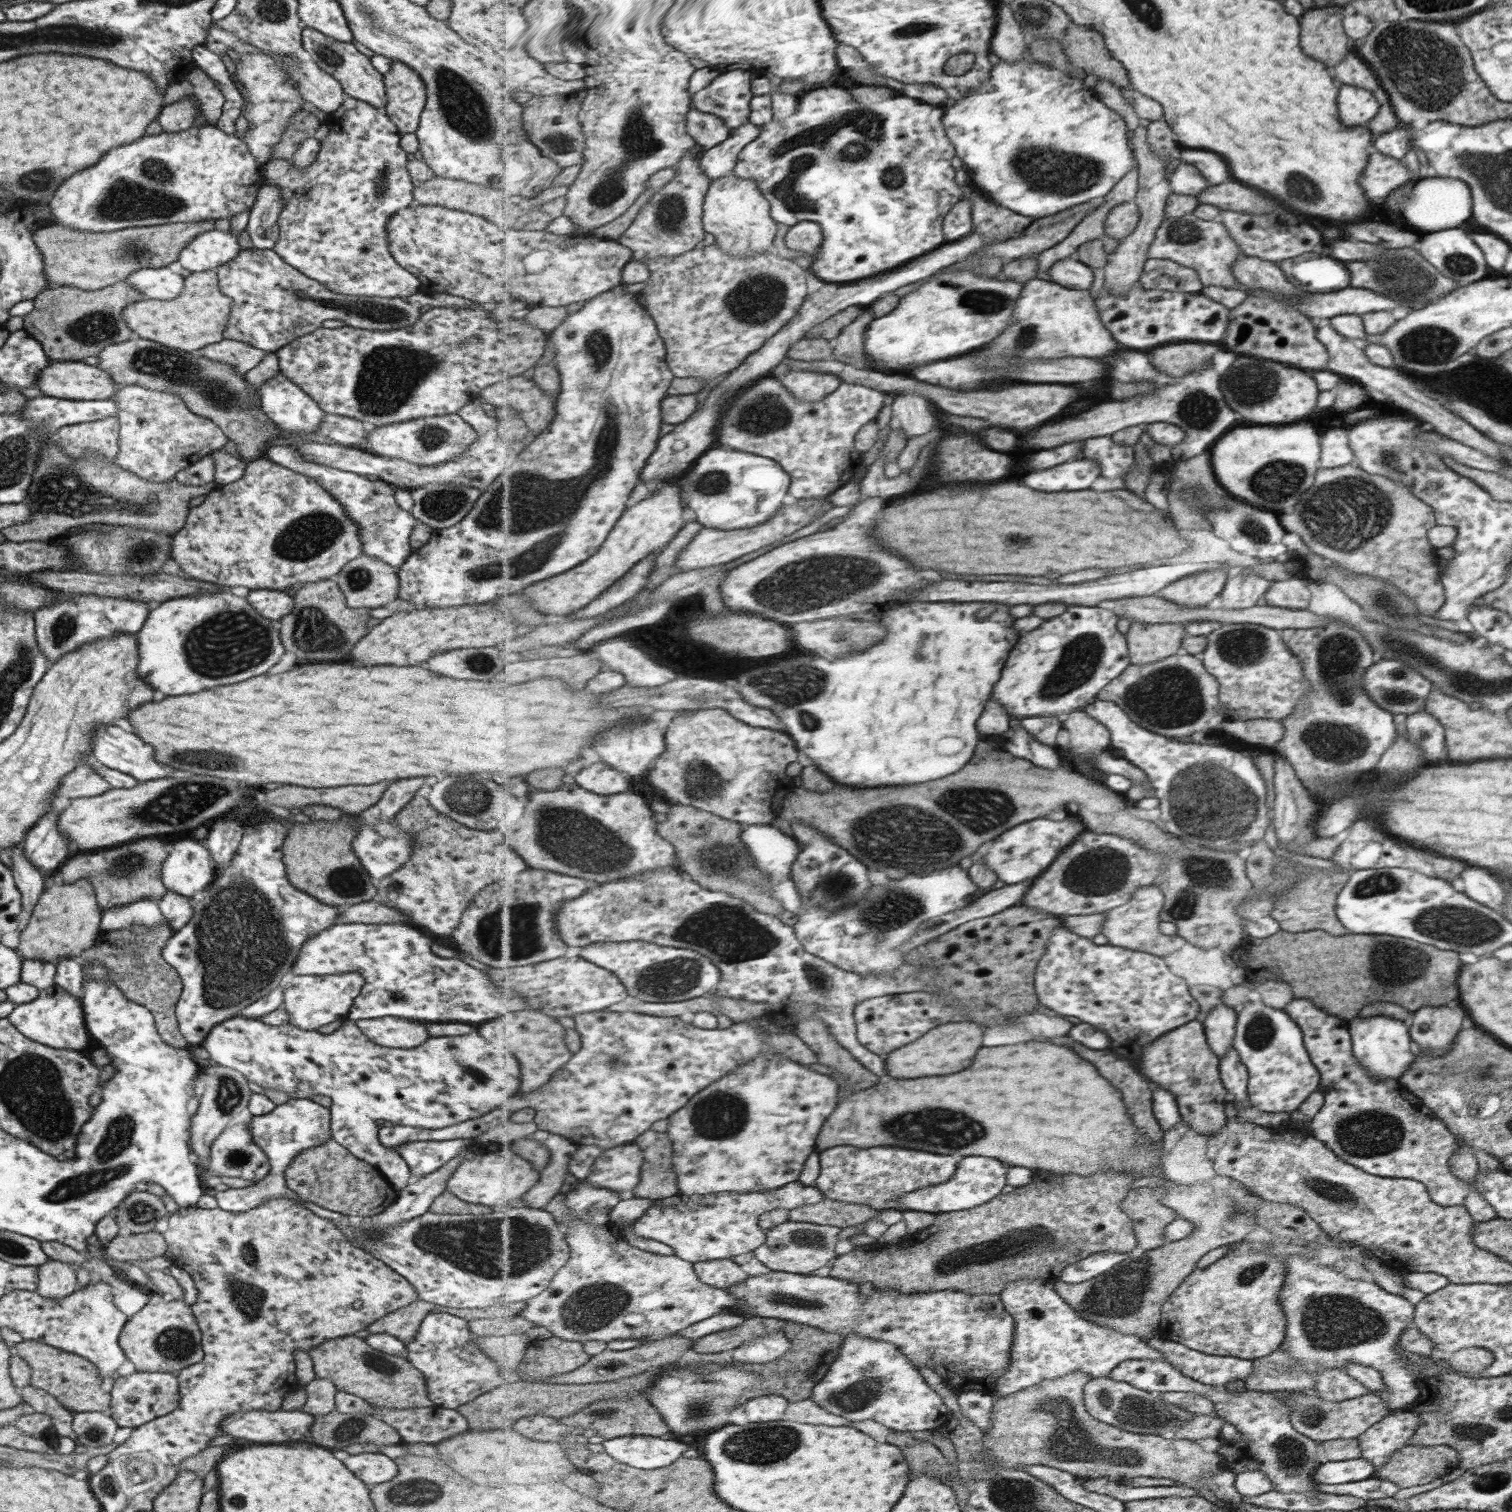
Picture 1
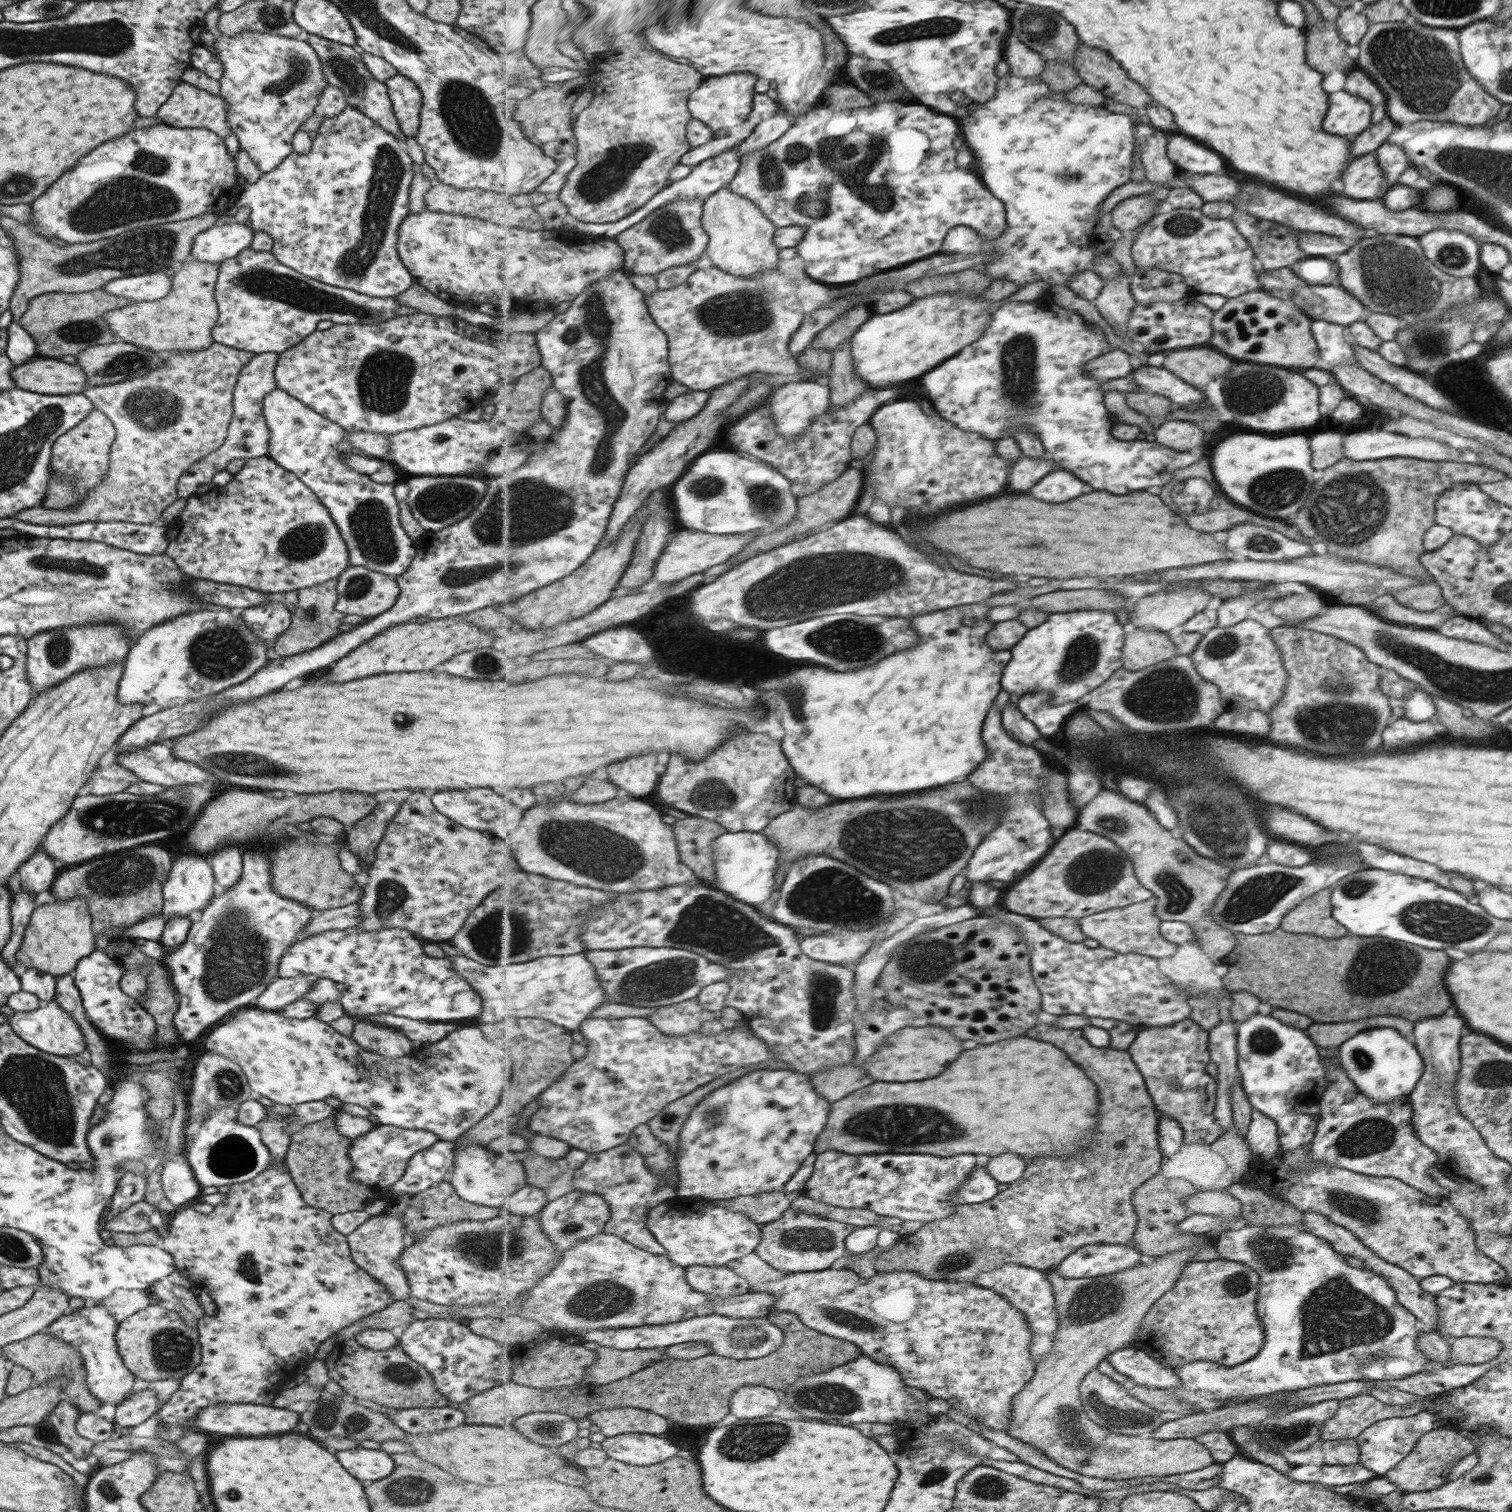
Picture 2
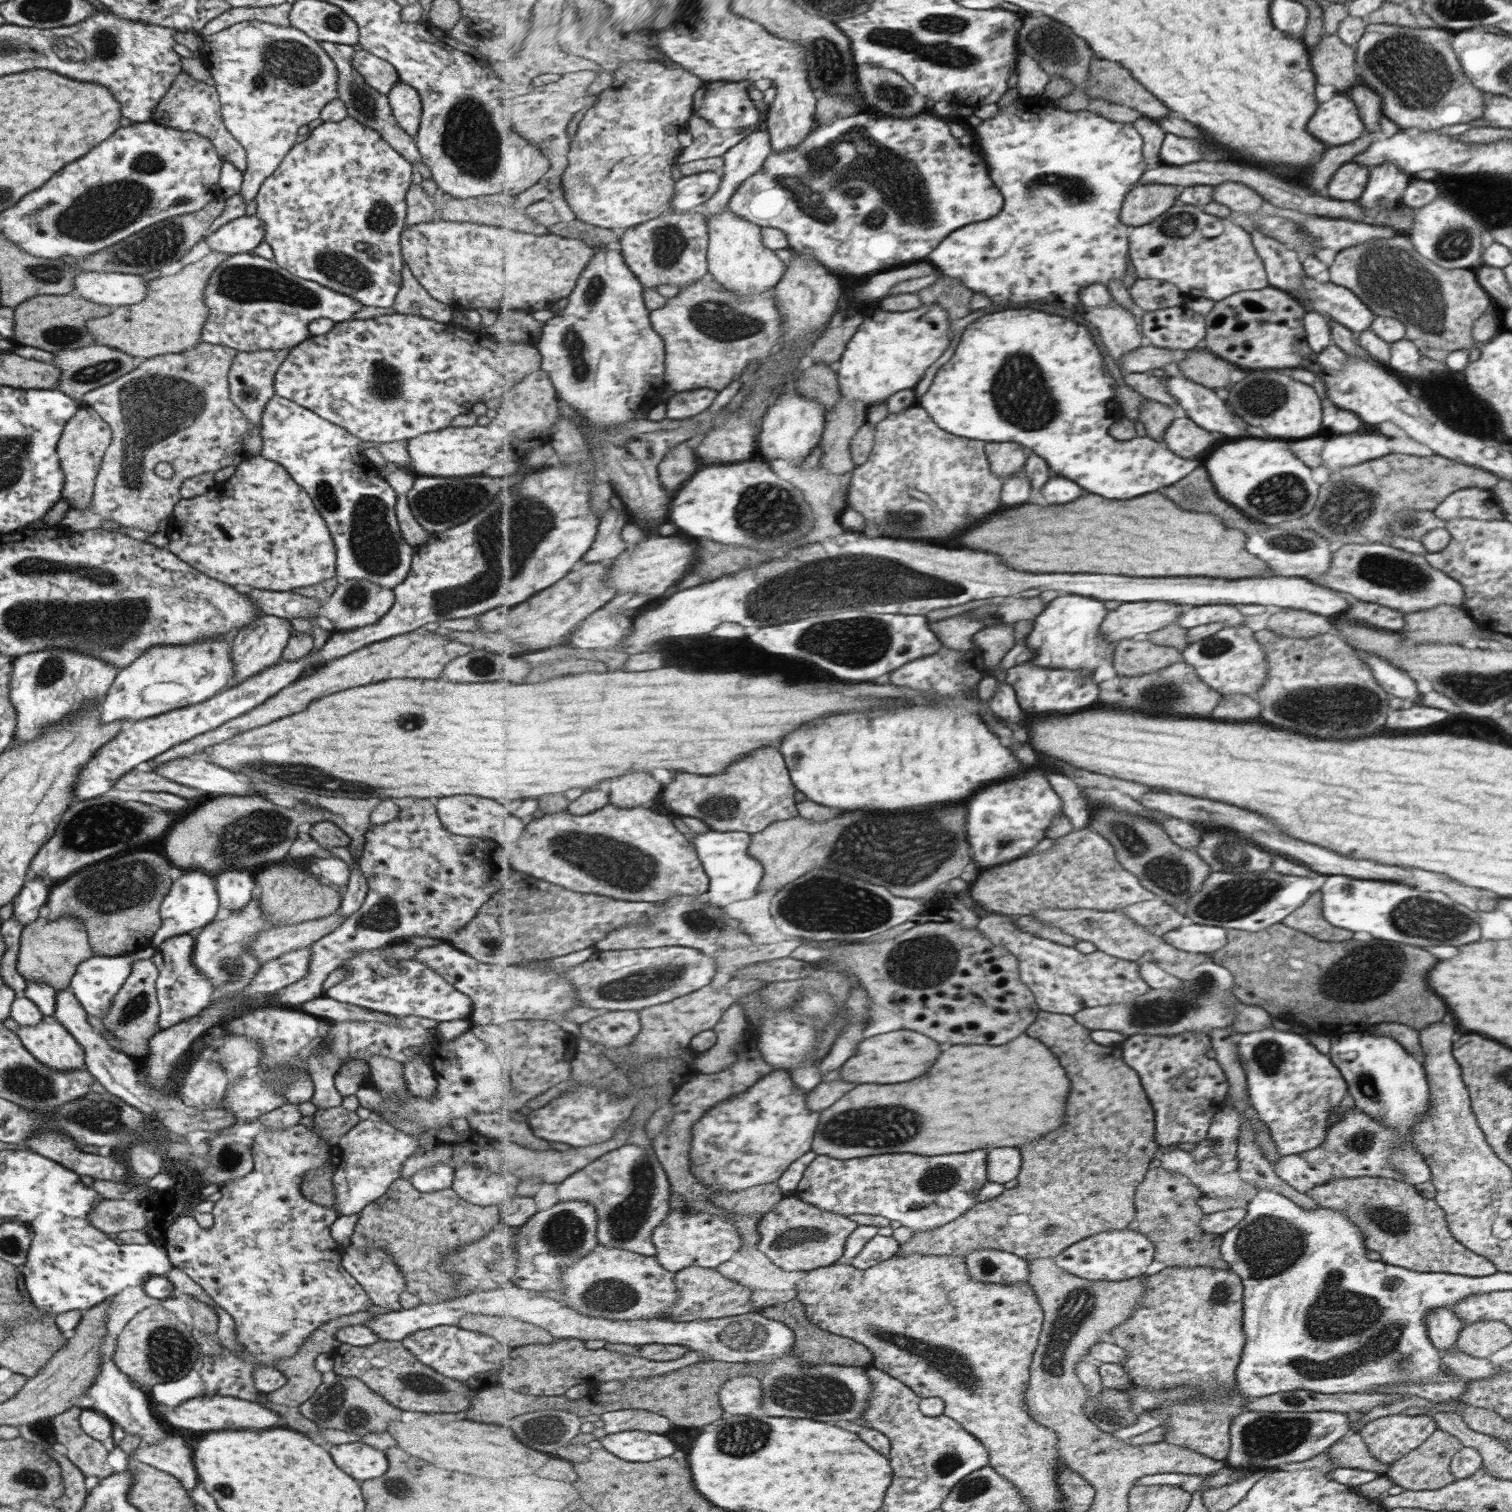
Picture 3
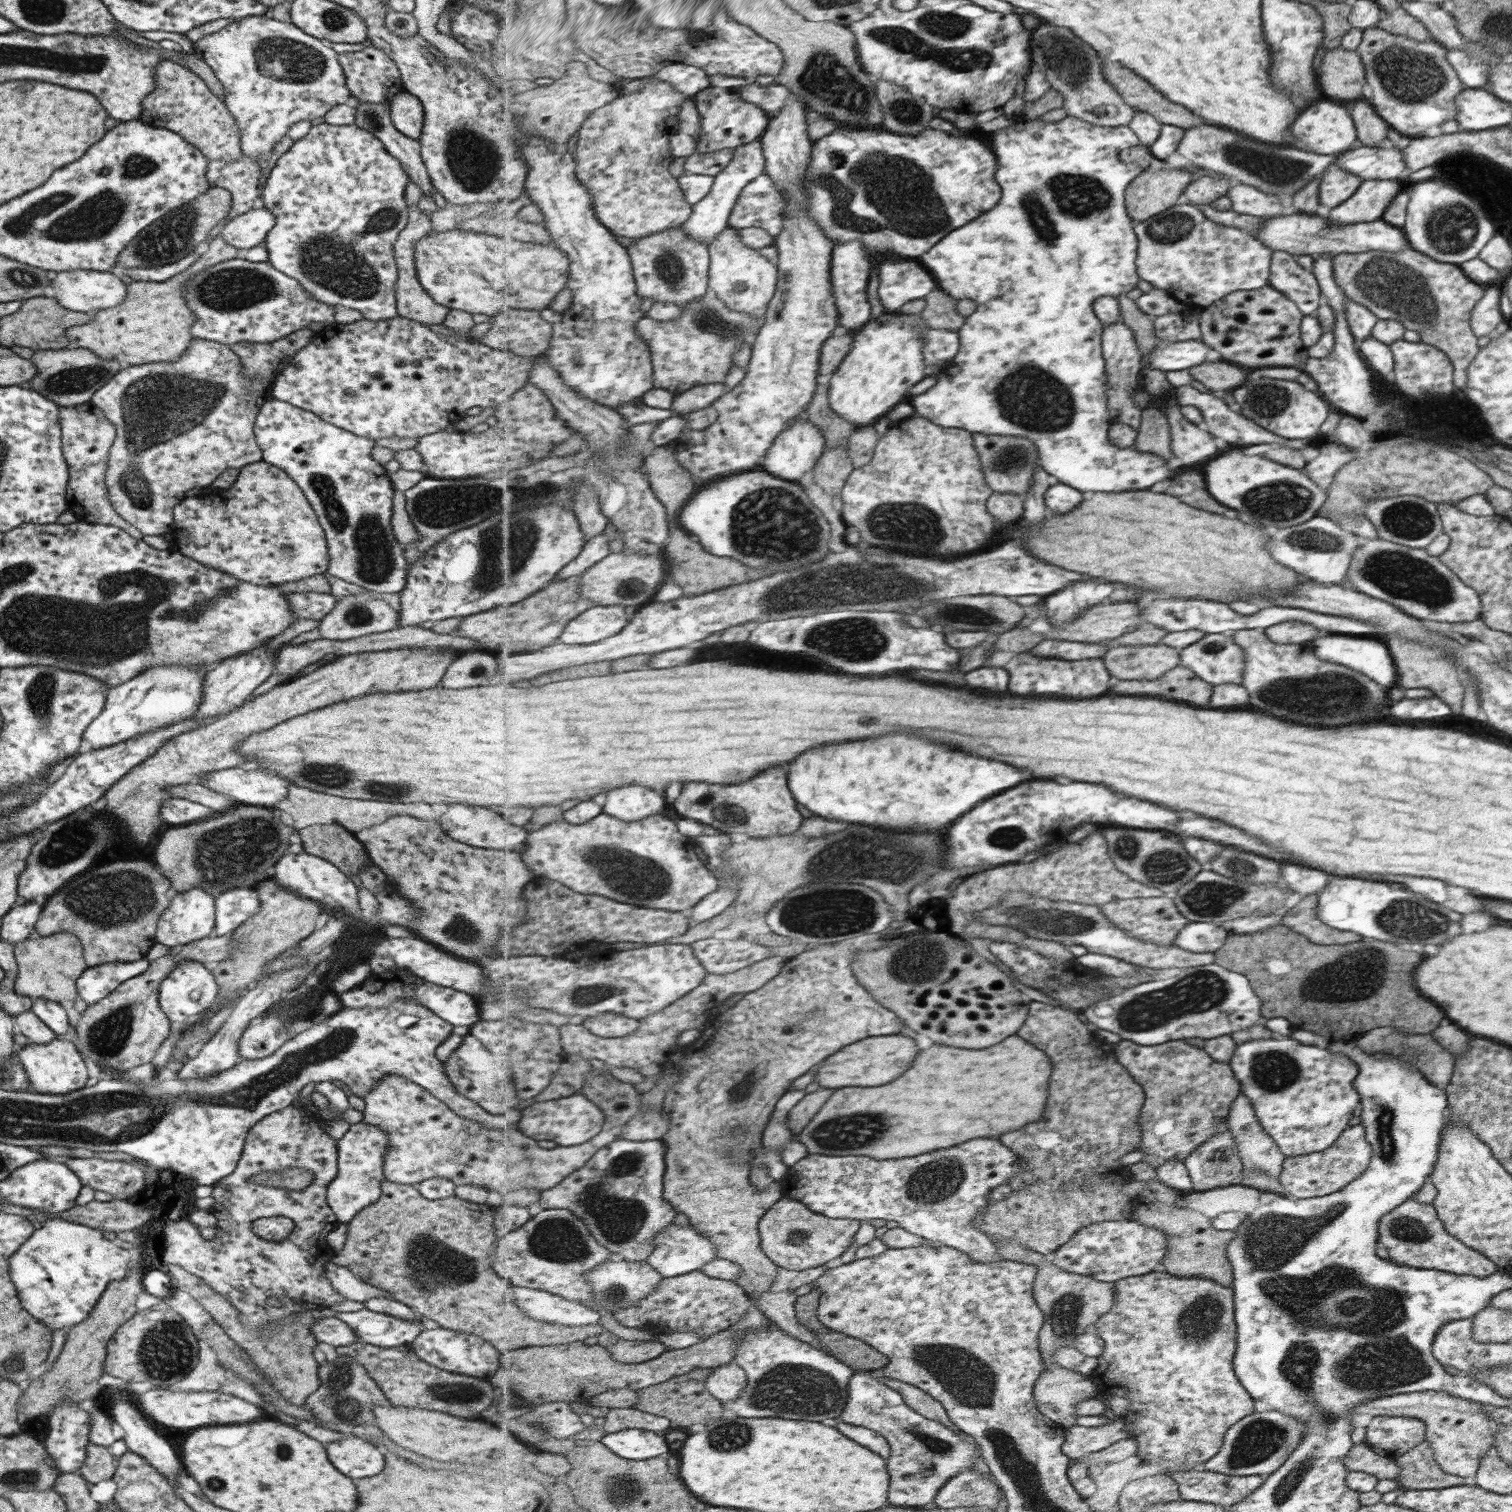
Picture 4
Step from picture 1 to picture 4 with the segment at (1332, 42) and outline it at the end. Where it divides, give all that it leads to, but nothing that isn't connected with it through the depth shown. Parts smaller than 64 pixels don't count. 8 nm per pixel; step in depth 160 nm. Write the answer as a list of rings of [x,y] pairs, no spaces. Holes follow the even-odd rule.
[[[1343,47],[1326,50],[1317,67],[1317,82],[1322,94],[1341,101],[1357,100],[1363,84],[1363,60],[1360,55]]]

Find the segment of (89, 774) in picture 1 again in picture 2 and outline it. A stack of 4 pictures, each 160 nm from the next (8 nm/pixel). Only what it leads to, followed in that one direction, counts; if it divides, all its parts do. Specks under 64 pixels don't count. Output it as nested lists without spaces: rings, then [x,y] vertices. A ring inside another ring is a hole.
[[[117,763],[109,766],[97,765],[86,780],[89,794],[105,795],[125,791],[130,784],[135,784],[138,778]]]

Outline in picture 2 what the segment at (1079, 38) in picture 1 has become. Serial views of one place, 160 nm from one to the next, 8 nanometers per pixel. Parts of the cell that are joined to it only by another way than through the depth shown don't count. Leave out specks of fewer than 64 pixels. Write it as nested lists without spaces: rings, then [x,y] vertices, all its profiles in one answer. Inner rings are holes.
[[[1082,43],[1073,63],[1085,83],[1111,99],[1139,110],[1155,102],[1144,86],[1129,78],[1128,71],[1109,51]]]

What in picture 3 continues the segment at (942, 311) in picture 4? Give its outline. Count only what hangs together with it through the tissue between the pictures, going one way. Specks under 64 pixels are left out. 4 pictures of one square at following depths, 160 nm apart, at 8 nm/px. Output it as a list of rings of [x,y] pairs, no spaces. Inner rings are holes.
[[[941,274],[933,286],[918,292],[923,305],[939,303],[948,310],[951,320],[971,314],[973,310],[970,304],[975,294],[971,287],[947,274]]]

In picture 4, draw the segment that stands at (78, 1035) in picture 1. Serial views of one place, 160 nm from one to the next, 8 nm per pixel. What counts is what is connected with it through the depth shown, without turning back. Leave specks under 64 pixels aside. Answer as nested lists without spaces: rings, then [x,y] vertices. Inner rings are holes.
[[[56,1036],[46,1043],[28,1042],[18,1047],[17,1056],[29,1083],[27,1091],[33,1094],[69,1094],[82,1089],[88,1078],[87,1070],[76,1046]]]

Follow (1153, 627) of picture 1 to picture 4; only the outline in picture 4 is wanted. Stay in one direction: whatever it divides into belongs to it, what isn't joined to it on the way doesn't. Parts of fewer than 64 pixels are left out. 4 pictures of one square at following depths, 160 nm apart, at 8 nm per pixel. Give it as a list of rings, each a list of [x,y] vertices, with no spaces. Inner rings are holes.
[[[1163,644],[1119,646],[1106,653],[1105,664],[1111,676],[1117,676],[1121,680],[1161,678],[1167,670],[1177,666],[1177,652],[1179,650]]]

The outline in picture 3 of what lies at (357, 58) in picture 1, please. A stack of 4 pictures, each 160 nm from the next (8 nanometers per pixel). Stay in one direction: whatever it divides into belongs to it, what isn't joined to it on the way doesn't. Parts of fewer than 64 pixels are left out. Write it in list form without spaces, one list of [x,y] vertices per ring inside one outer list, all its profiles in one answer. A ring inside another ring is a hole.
[[[318,41],[318,45],[335,65],[338,99],[344,104],[347,114],[357,122],[363,123],[371,130],[375,130],[381,140],[387,142],[387,146],[393,148],[397,154],[401,154],[409,164],[419,163],[420,155],[415,147],[414,138],[403,132],[397,124],[388,103],[388,96],[371,88],[365,82],[365,79],[351,66],[352,56],[355,52],[353,48],[347,44],[333,44],[332,42],[321,41]]]

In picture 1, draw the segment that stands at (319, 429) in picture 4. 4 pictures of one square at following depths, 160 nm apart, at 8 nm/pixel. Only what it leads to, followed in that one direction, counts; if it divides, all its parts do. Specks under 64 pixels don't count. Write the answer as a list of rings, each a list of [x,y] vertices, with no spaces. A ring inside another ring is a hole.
[[[278,373],[258,390],[260,408],[284,434],[315,433],[324,412],[313,399]],[[277,445],[275,452],[262,451],[261,456],[265,456],[269,461],[279,466],[320,482],[321,486],[324,486],[324,489],[342,504],[345,514],[356,522],[362,544],[361,553],[378,558],[386,565],[399,568],[411,553],[408,536],[419,521],[410,511],[401,510],[401,507],[397,506],[394,499],[395,488],[379,479],[371,481],[366,477],[359,477],[358,474],[309,462],[296,452],[296,448],[297,446]]]

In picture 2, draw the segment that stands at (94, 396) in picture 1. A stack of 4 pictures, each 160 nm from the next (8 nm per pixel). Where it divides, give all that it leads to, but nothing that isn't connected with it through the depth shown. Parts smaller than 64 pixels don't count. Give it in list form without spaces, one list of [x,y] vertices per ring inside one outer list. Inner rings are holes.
[[[36,357],[10,370],[16,388],[37,394],[79,394],[86,386],[86,374],[77,365],[59,359]]]

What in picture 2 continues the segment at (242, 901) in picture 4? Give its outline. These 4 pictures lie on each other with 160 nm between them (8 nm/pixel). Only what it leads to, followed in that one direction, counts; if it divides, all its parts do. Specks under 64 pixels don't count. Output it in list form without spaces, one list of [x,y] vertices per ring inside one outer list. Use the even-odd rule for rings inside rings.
[[[225,845],[205,856],[212,870],[214,882],[225,890],[237,884],[242,871],[242,849],[235,845]]]

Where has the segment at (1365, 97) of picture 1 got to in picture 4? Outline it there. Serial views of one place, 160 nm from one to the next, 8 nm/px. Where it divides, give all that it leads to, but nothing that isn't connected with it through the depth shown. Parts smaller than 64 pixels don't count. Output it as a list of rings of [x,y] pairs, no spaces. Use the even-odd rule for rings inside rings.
[[[1317,102],[1317,104],[1309,106],[1305,110],[1305,114],[1301,114],[1301,118],[1297,118],[1297,126],[1293,126],[1293,138],[1301,140],[1305,144],[1305,148],[1315,154],[1341,153],[1345,151],[1345,148],[1350,148],[1349,144],[1355,140],[1354,124],[1341,104]]]

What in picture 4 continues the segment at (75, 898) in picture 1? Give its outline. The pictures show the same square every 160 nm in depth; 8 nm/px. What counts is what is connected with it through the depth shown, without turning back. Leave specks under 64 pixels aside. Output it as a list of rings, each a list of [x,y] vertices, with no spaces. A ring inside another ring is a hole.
[[[60,932],[40,937],[31,933],[24,941],[14,946],[13,954],[17,967],[14,991],[17,994],[27,995],[31,1001],[44,998],[58,1003],[77,998],[75,980],[79,978],[86,964],[82,946],[74,934]]]

